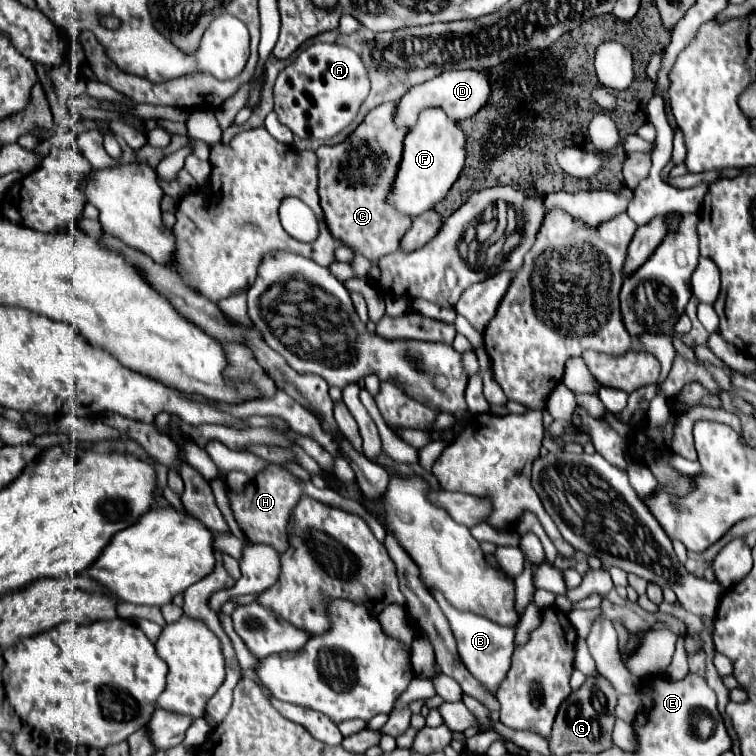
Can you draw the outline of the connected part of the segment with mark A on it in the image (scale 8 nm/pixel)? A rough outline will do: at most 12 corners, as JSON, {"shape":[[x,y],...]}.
{"shape":[[338,43],[280,71],[274,113],[300,139],[354,121],[368,75]]}

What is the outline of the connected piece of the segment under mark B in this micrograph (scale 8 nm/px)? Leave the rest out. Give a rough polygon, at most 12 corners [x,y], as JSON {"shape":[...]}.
{"shape":[[430,589],[464,665],[490,693],[504,681],[514,631],[454,609]]}

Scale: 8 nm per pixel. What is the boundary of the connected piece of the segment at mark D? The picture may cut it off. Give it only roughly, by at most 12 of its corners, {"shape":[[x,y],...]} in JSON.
{"shape":[[486,69],[446,71],[412,87],[398,125],[420,109],[444,107],[454,121],[476,115],[490,97]]}

